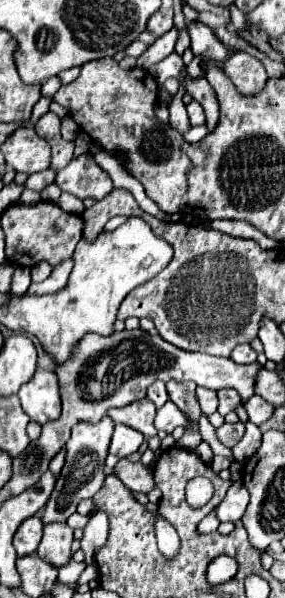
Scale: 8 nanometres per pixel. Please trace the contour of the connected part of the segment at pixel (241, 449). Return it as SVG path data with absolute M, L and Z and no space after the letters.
M247 422L245 426L247 430L245 430L243 440L237 446L233 446L234 459L240 464L244 464L253 456L262 441L262 432L259 432L259 428L253 422Z

